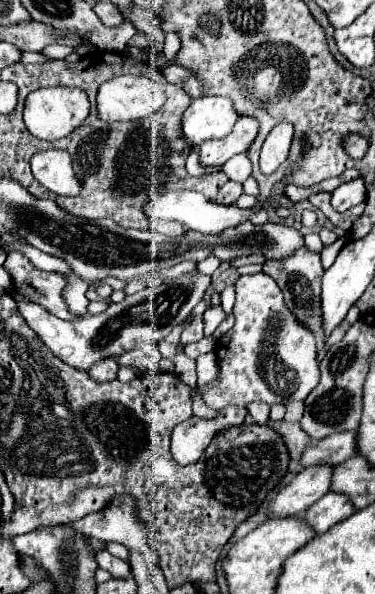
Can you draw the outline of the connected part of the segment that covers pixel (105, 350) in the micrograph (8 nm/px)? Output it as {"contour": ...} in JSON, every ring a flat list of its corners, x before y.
{"contour":[[204,274,182,276,178,280,164,280,160,286,144,288,142,292,134,296,126,296,118,304,110,304,106,312,98,316,84,316,76,322,58,320,52,314,48,314,42,306,26,300,18,300,18,310,24,316,26,324,38,334,38,338,66,364,88,370,92,364,96,364,102,358,108,356,120,356,122,352,136,348,140,342,158,342,164,340,166,334,182,324,182,320,190,314,190,310,202,300,206,288,210,284,210,278]]}

